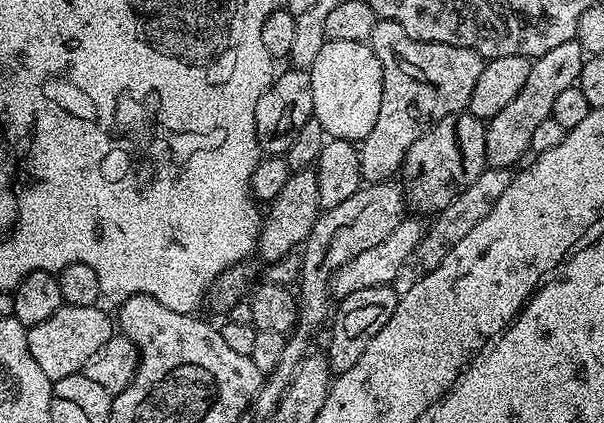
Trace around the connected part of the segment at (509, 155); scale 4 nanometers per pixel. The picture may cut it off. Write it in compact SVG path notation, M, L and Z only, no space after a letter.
M577 40L559 44L559 48L551 48L551 52L532 59L531 73L527 75L527 84L523 84L519 96L515 96L515 100L511 100L503 112L488 119L485 128L485 161L490 167L516 167L516 162L524 154L530 153L529 145L535 128L542 120L551 117L555 96L559 96L559 92L564 92L566 88L578 85L586 61L586 51L581 49L580 41Z

